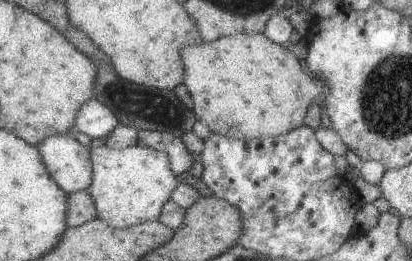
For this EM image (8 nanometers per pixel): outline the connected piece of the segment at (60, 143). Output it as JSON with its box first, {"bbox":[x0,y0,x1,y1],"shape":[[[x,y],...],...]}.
{"bbox":[36,134,92,194],"shape":[[[57,134],[44,138],[36,145],[36,148],[40,153],[49,177],[62,192],[67,194],[85,191],[92,176],[89,147],[78,143],[70,134]]]}

